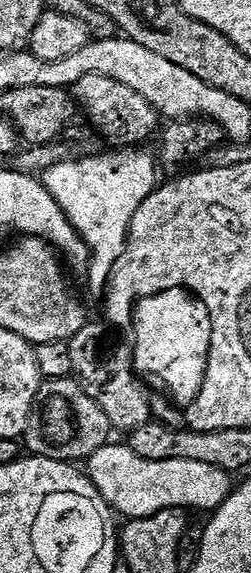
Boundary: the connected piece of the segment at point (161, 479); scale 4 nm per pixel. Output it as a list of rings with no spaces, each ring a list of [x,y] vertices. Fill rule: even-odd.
[[[125,443],[105,445],[87,458],[88,465],[87,476],[99,495],[103,495],[114,514],[122,513],[125,519],[150,517],[168,509],[212,511],[220,507],[235,488],[234,478],[219,467],[211,467],[211,463],[191,463],[191,459],[143,459]]]

